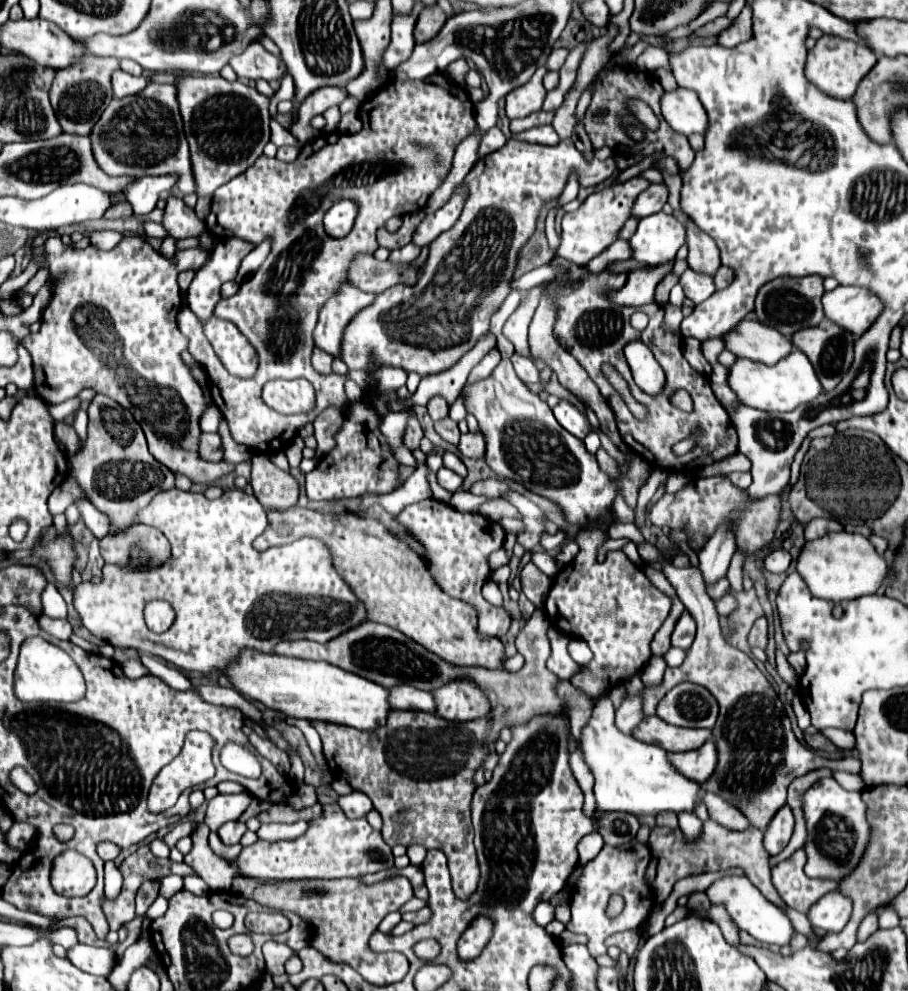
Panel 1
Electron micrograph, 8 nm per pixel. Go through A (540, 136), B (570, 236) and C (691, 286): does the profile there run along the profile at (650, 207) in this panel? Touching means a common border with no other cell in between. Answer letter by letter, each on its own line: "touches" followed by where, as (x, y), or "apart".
A: apart
B: touches (636, 197)
C: apart

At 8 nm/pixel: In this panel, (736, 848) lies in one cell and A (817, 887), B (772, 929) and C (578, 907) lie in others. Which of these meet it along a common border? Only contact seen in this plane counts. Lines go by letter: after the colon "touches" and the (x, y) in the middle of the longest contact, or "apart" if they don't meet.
A: touches (777, 889)
B: touches (763, 894)
C: touches (653, 895)

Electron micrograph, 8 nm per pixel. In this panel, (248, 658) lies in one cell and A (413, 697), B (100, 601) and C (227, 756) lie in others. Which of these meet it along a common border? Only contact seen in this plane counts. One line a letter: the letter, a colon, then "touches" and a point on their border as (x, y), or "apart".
A: touches (389, 700)
B: touches (249, 649)
C: apart

